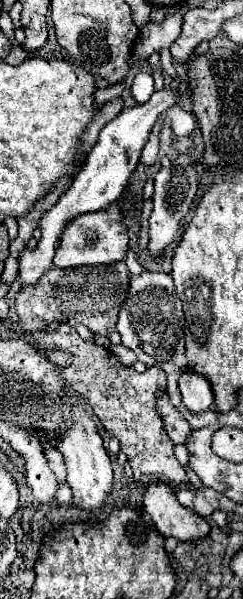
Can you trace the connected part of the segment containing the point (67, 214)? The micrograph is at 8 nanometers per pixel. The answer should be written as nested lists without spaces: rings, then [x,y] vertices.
[[[164,88],[160,92],[154,92],[152,98],[146,104],[134,106],[134,108],[124,108],[114,120],[110,120],[98,136],[98,142],[94,144],[94,148],[90,150],[86,164],[82,166],[82,170],[78,172],[78,176],[72,180],[70,188],[60,196],[60,200],[38,220],[38,228],[42,232],[40,242],[36,248],[24,248],[18,256],[18,278],[22,282],[22,286],[32,286],[40,280],[40,276],[44,272],[48,272],[52,268],[52,260],[56,254],[56,246],[60,242],[60,236],[64,232],[64,228],[82,214],[88,212],[98,212],[98,210],[106,210],[110,204],[114,204],[120,194],[124,192],[130,174],[134,172],[136,164],[140,162],[140,154],[142,148],[148,140],[148,134],[154,126],[154,122],[174,104],[180,104],[182,94],[176,88]]]

